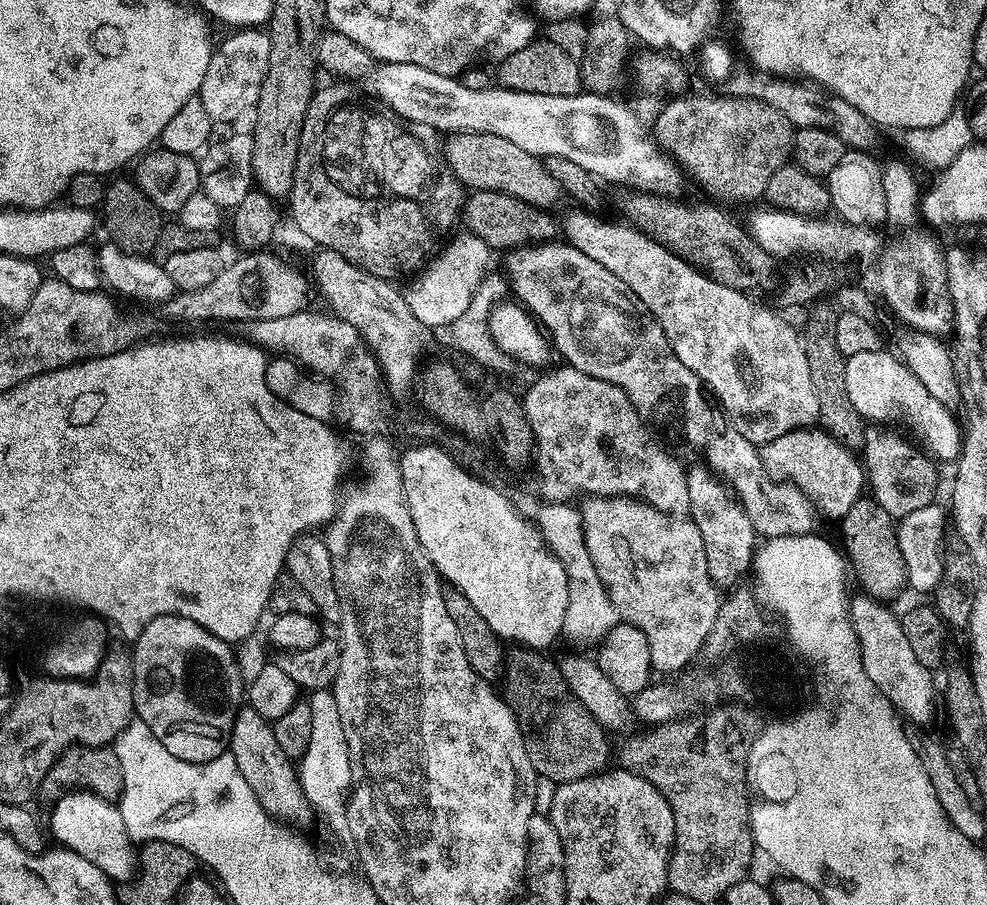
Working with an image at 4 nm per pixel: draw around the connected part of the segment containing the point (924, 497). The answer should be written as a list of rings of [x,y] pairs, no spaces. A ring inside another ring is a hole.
[[[892,432],[865,435],[862,463],[871,497],[889,516],[899,518],[910,514],[910,510],[922,510],[922,506],[933,503],[937,465],[919,447],[911,448],[902,437]]]

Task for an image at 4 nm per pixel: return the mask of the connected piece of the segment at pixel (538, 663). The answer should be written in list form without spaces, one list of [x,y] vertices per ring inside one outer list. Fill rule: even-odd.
[[[512,650],[507,653],[502,673],[502,695],[504,701],[512,708],[516,721],[520,723],[520,733],[524,735],[526,754],[530,758],[530,766],[534,766],[537,777],[551,780],[554,785],[574,782],[578,778],[597,776],[605,771],[608,764],[609,733],[597,721],[592,719],[590,710],[578,702],[576,695],[568,689],[564,675],[560,673],[557,661],[543,660],[536,650]]]

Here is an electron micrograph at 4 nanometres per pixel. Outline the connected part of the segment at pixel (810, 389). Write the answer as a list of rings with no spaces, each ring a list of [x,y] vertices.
[[[584,210],[576,211],[580,212],[568,212],[565,214],[564,224],[562,220],[563,239],[567,243],[572,244],[582,254],[586,254],[594,262],[606,266],[606,270],[610,270],[610,274],[614,274],[614,278],[621,280],[640,299],[640,303],[643,304],[644,309],[662,326],[662,330],[666,334],[666,338],[670,342],[670,346],[674,350],[678,362],[682,362],[682,366],[689,368],[699,378],[700,383],[718,401],[719,407],[722,409],[723,415],[726,417],[728,423],[736,427],[738,434],[742,434],[742,438],[746,438],[750,443],[757,446],[763,446],[774,442],[774,438],[782,438],[782,434],[797,432],[799,428],[812,428],[817,423],[819,418],[818,399],[817,395],[814,394],[813,379],[810,378],[810,367],[807,365],[801,333],[799,331],[795,332],[774,309],[763,308],[762,305],[755,304],[751,300],[753,297],[745,294],[743,291],[727,289],[726,286],[719,285],[718,282],[712,280],[712,277],[705,275],[698,268],[692,267],[686,261],[677,257],[675,253],[669,252],[662,245],[652,240],[651,237],[641,233],[639,229],[633,226],[627,226],[625,223],[622,223],[623,225],[607,224],[606,221],[599,220],[596,214],[589,214]]]

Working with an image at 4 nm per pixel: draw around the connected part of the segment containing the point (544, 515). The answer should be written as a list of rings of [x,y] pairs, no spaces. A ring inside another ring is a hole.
[[[540,502],[537,505],[534,515],[536,529],[540,531],[544,545],[558,558],[558,562],[562,562],[568,579],[568,605],[563,633],[584,644],[599,645],[604,636],[614,630],[618,617],[614,602],[610,602],[610,594],[606,594],[606,586],[602,586],[602,578],[598,578],[598,570],[594,570],[594,562],[590,562],[590,550],[586,550],[580,513],[568,504]]]

